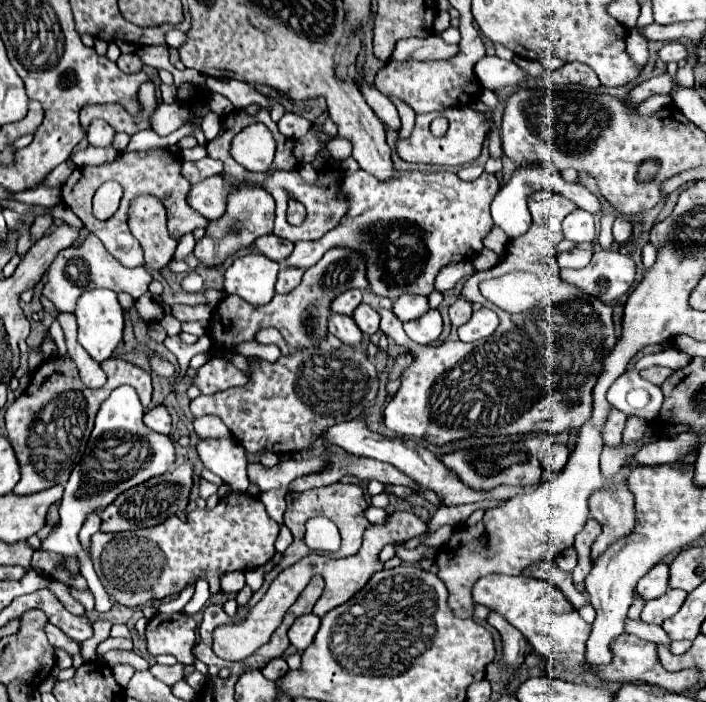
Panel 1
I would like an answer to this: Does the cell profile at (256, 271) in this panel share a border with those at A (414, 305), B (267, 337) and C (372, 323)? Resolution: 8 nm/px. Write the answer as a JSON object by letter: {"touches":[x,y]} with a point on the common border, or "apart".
{"A":"apart","B":"apart","C":"apart"}

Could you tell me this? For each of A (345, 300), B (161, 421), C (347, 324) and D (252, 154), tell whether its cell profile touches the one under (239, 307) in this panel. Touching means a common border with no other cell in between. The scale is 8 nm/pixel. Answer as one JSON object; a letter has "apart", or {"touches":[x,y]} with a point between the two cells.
{"A":{"touches":[340,295]},"B":"apart","C":{"touches":[327,323]},"D":"apart"}

